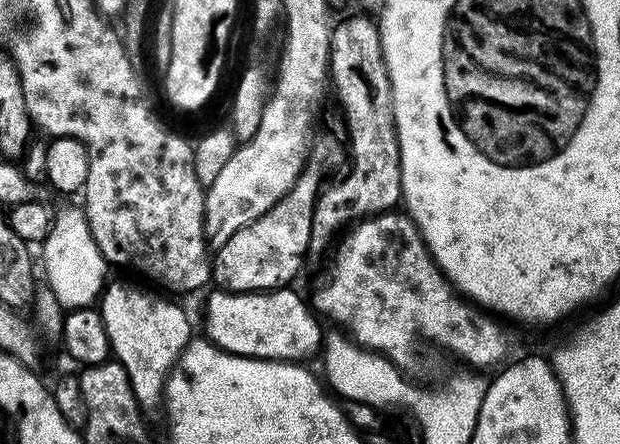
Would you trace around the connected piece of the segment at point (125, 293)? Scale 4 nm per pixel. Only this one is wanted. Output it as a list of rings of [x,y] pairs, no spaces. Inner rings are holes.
[[[114,282],[104,289],[99,311],[110,349],[119,363],[126,367],[139,404],[145,412],[160,407],[165,398],[166,380],[193,338],[186,312],[171,300]]]

